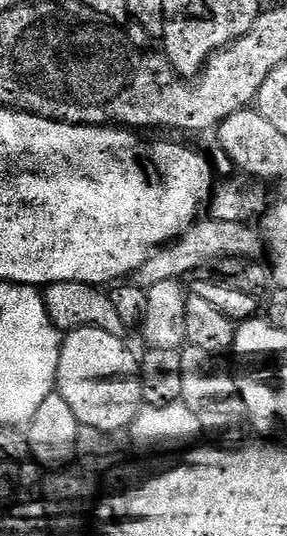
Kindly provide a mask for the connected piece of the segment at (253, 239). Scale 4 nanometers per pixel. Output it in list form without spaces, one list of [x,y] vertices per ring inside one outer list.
[[[210,220],[196,221],[190,230],[186,230],[180,238],[156,250],[150,260],[137,271],[137,282],[141,287],[161,284],[161,280],[183,280],[194,275],[194,270],[202,266],[210,267],[217,258],[258,259],[265,250],[265,243],[258,229],[246,222],[212,222]]]

